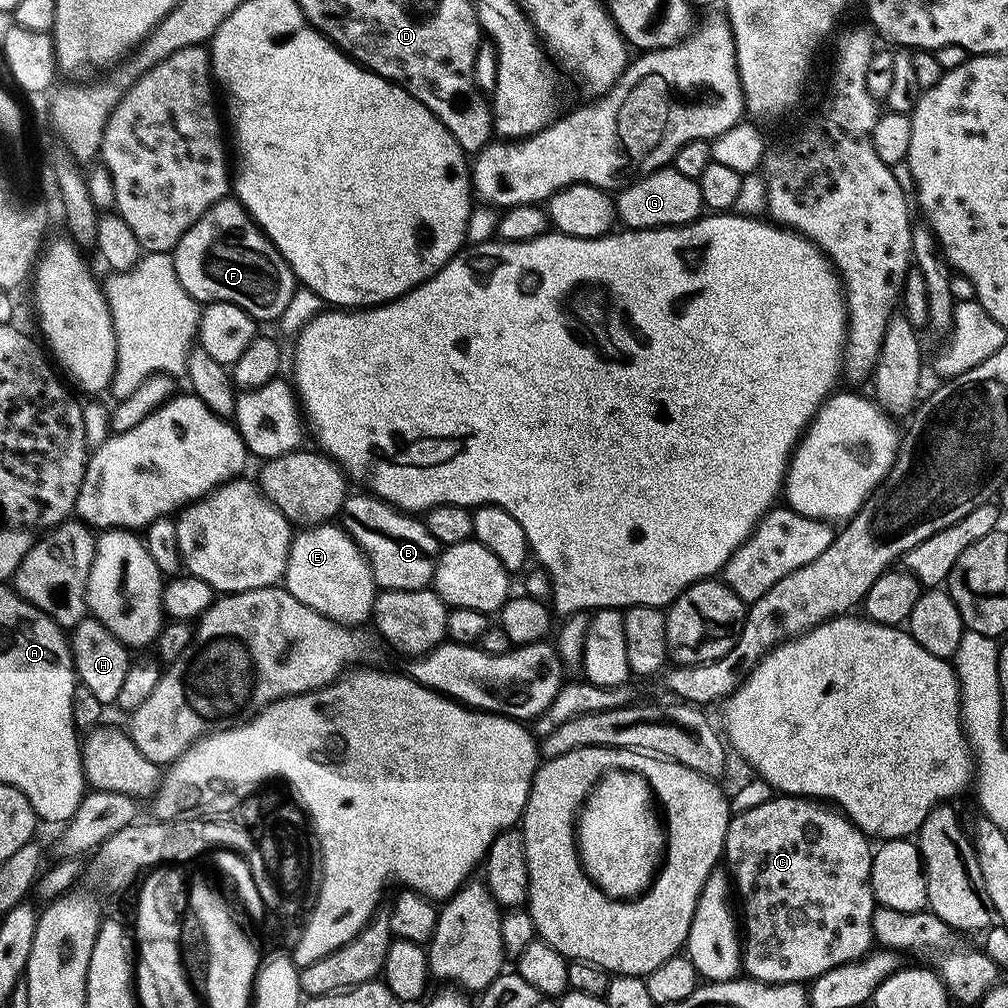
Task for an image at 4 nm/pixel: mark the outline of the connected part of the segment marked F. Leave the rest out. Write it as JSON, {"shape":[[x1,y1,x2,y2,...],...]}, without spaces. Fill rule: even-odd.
{"shape":[[235,198,220,200,176,244,172,256,178,280,197,302,230,302,256,321,279,321,298,281,292,267]]}

